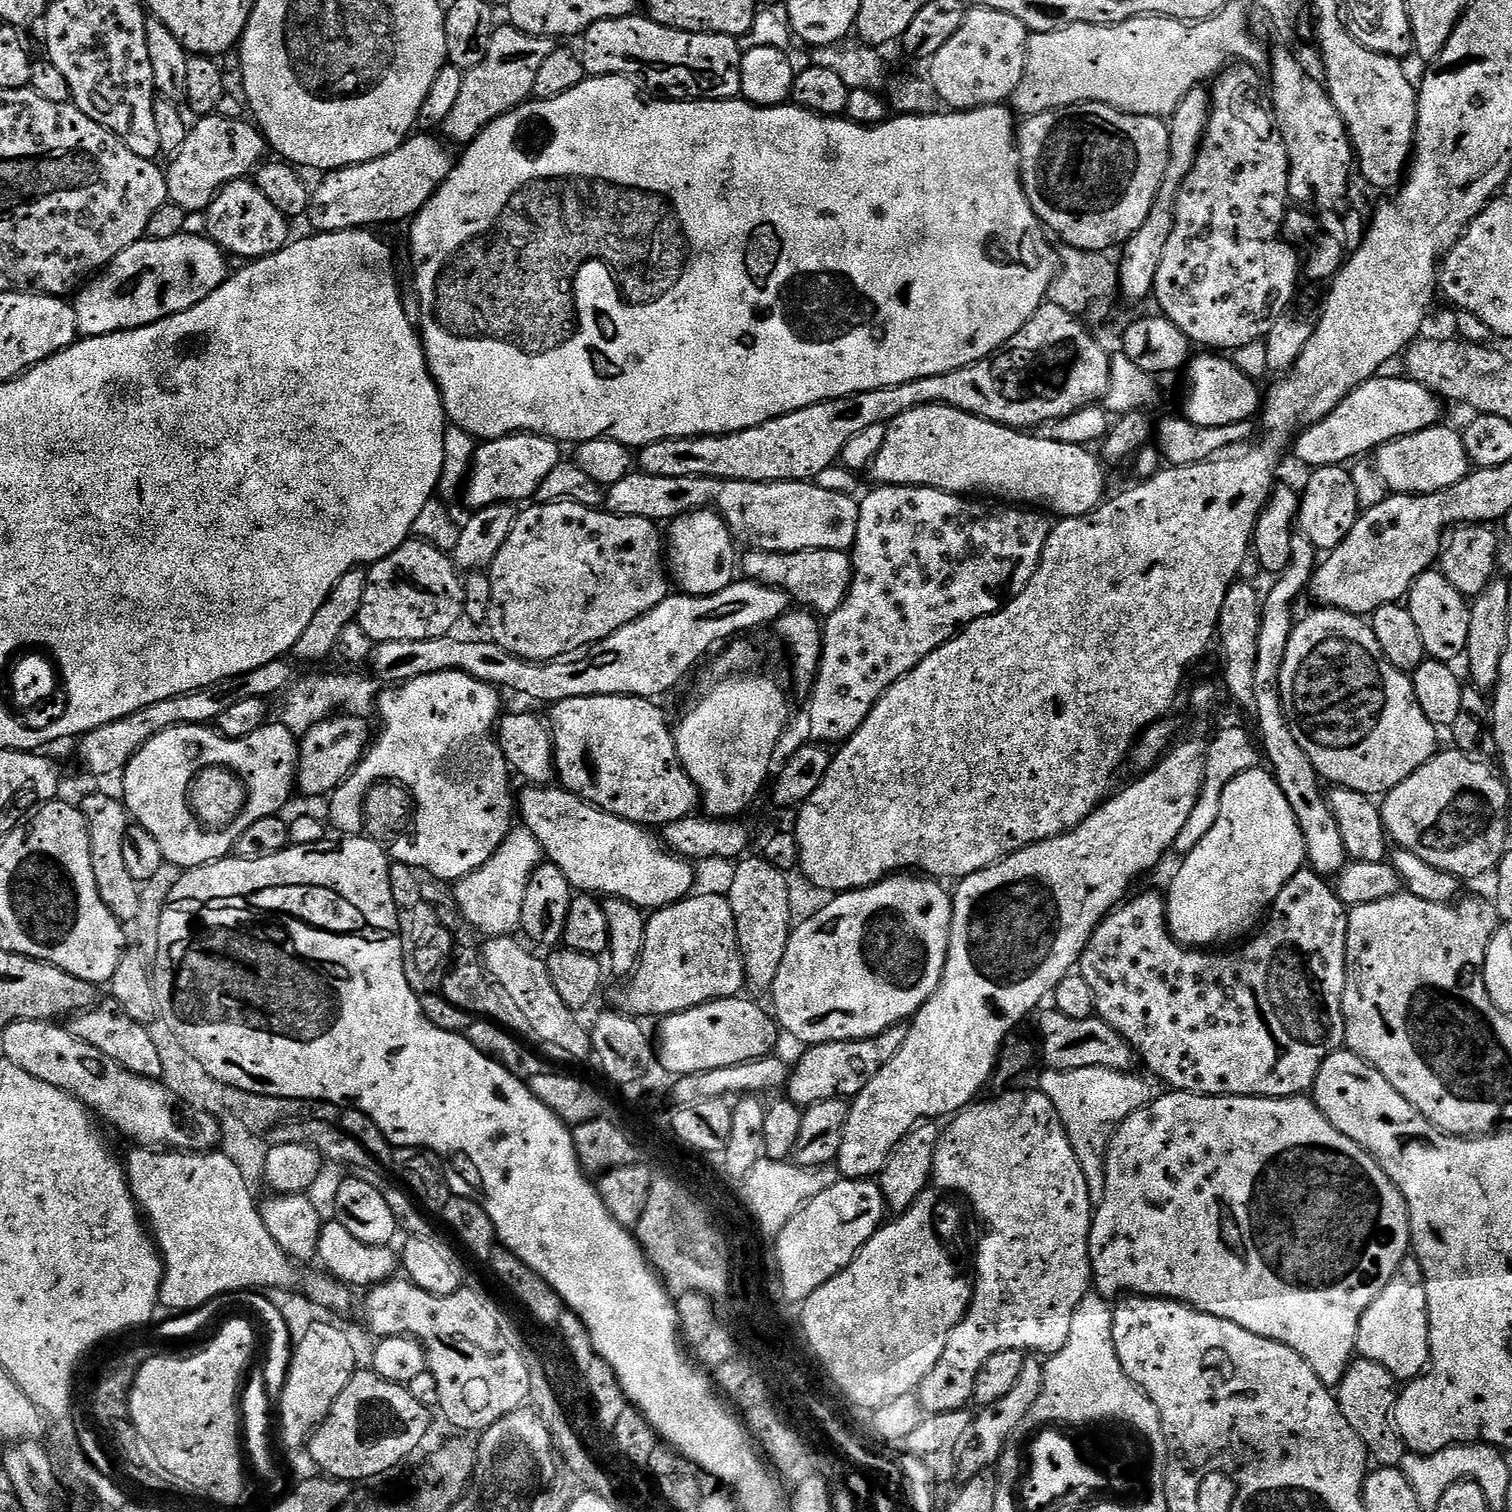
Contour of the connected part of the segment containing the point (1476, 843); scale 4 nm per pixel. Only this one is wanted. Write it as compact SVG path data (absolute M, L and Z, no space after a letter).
M1459 750L1437 751L1410 778L1403 780L1398 787L1390 790L1380 804L1384 828L1388 831L1391 843L1413 852L1422 862L1443 872L1461 878L1484 876L1493 871L1504 857L1508 844L1508 788L1503 775L1491 768L1491 763L1473 758Z

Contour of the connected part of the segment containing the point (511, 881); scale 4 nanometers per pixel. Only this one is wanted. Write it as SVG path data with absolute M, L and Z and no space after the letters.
M523 826L513 827L498 850L478 870L455 881L454 895L465 922L485 937L512 936L522 918L522 897L534 870L542 862L538 838Z

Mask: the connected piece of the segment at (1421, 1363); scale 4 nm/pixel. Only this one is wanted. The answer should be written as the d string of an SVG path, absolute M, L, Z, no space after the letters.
M1409 1258L1390 1278L1386 1290L1370 1305L1360 1321L1357 1353L1363 1359L1376 1362L1398 1382L1411 1382L1429 1367L1428 1358L1428 1299L1420 1263Z

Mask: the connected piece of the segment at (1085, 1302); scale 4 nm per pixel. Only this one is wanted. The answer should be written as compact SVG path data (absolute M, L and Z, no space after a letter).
M1092 1290L1078 1302L1078 1310L1074 1310L1074 1322L1070 1324L1070 1338L1061 1352L1053 1352L1047 1357L1042 1382L1042 1394L1038 1394L1038 1402L1022 1418L1022 1422L1016 1428L1016 1434L1027 1432L1032 1425L1040 1421L1050 1420L1092 1420L1092 1416L1120 1416L1120 1420L1132 1420L1140 1432L1148 1432L1156 1445L1164 1448L1164 1427L1160 1421L1158 1410L1154 1402L1145 1394L1143 1388L1138 1387L1134 1381L1122 1370L1122 1362L1118 1362L1116 1343L1112 1341L1114 1330L1113 1305L1099 1292Z

